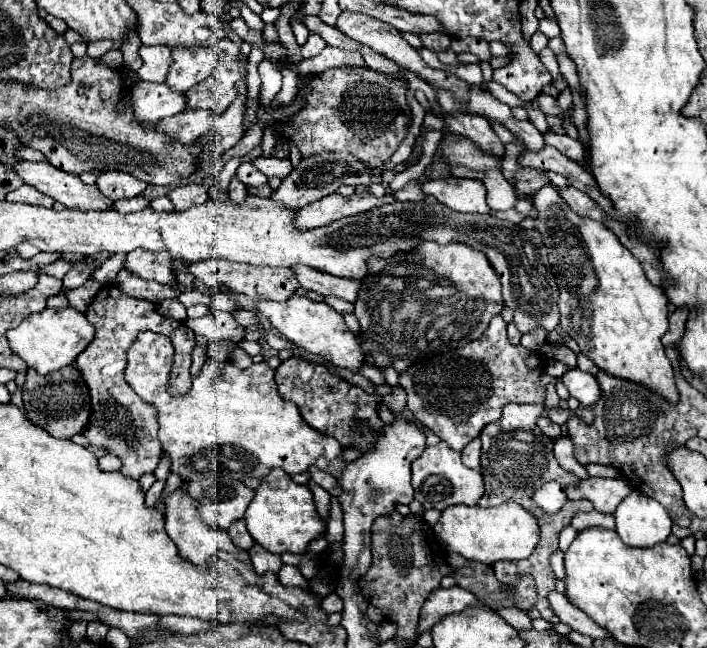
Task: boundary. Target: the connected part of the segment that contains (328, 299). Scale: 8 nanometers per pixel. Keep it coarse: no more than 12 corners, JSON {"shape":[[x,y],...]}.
{"shape":[[334,296],[324,302],[340,314],[353,313],[352,303]]}

